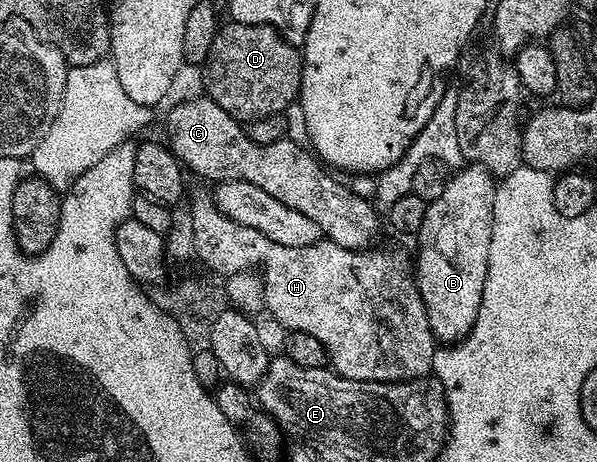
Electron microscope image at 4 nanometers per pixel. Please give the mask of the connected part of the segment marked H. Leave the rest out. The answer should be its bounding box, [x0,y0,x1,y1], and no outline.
[189,195,437,384]

